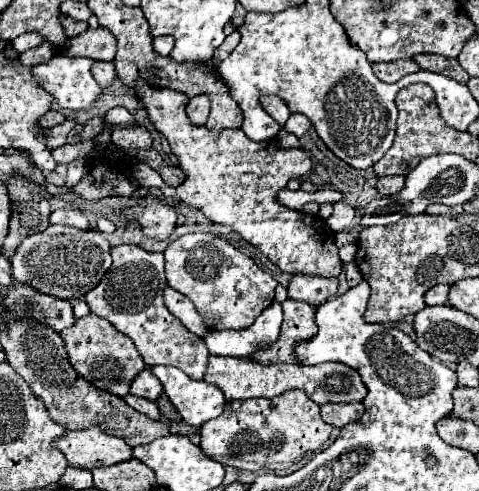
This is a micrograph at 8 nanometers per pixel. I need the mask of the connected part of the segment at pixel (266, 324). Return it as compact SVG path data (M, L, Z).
M274 301L270 307L254 321L250 329L210 330L204 343L211 355L250 357L254 351L274 345L280 339L283 322L281 304Z

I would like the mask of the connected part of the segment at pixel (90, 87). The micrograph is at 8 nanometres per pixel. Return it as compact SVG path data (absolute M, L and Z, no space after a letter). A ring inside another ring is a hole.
M54 53L48 61L32 65L32 75L44 85L44 89L56 99L56 103L62 109L70 111L80 111L80 109L90 109L96 105L98 95L102 93L100 85L92 77L92 65L96 61L88 57L68 57L64 53Z

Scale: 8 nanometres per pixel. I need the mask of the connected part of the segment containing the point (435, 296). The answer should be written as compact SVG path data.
M434 285L426 293L426 305L444 305L448 299L448 291L450 291L450 285Z

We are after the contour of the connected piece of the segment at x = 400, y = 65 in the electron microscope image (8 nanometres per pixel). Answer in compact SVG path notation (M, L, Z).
M398 59L388 63L376 63L374 71L376 71L376 77L380 77L384 83L396 83L404 75L420 71L420 65L414 59Z

